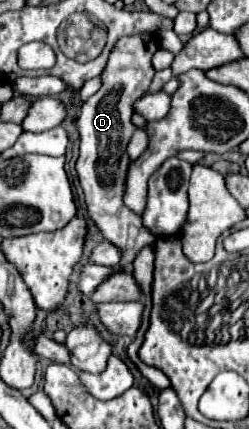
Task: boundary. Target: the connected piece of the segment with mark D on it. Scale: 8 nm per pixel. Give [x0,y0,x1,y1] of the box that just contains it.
[77,36,157,266]

